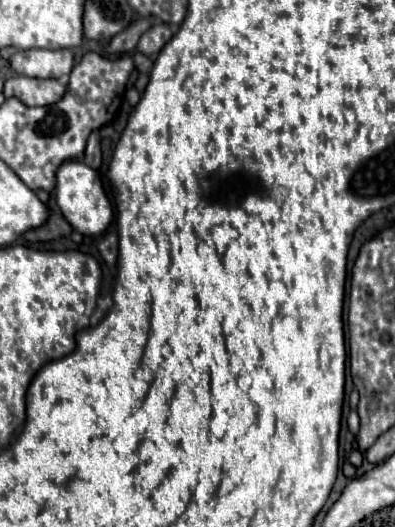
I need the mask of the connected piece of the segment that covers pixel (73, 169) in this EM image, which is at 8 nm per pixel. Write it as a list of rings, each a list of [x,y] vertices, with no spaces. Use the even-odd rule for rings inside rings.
[[[67,161],[57,171],[55,199],[63,213],[63,217],[73,225],[75,231],[83,235],[101,235],[109,223],[113,221],[113,207],[105,193],[103,181],[95,169],[85,165],[83,161]]]

